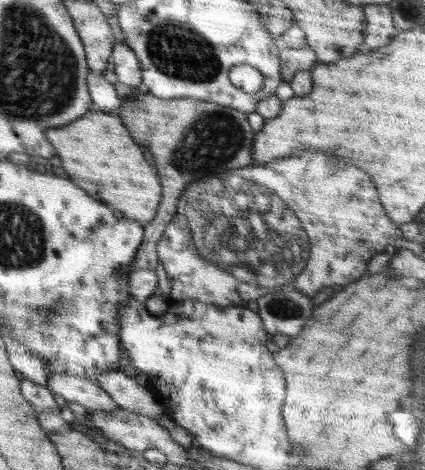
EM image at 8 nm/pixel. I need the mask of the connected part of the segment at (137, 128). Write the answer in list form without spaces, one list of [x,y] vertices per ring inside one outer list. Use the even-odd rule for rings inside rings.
[[[147,93],[131,102],[124,102],[116,113],[130,129],[132,136],[140,140],[140,144],[148,146],[148,150],[154,154],[160,185],[164,188],[158,213],[145,226],[146,238],[139,248],[138,258],[132,264],[136,270],[154,270],[159,259],[156,252],[158,239],[176,214],[183,191],[200,179],[252,164],[256,133],[248,122],[246,112],[231,107],[218,107],[215,103],[198,99],[161,100]]]

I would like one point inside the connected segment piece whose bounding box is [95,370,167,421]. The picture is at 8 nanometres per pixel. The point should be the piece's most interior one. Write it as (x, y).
(124, 389)

